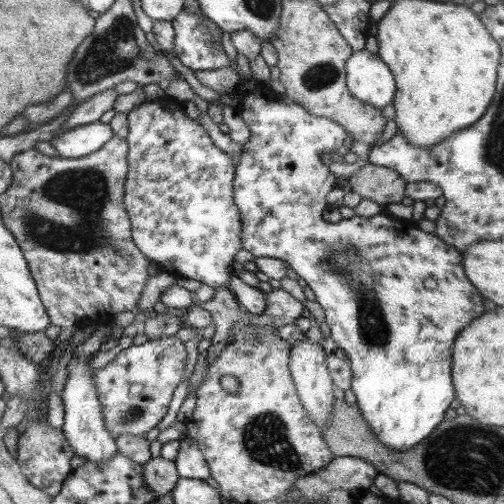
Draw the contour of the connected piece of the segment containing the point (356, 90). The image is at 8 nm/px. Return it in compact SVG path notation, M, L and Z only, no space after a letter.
M366 49L352 52L345 60L346 87L353 98L374 108L382 109L392 104L395 83L389 67Z

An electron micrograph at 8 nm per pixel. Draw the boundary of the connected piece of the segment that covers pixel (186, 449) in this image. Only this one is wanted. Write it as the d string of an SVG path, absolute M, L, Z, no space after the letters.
M184 436L178 441L179 450L173 459L173 464L179 478L205 480L209 477L209 467L197 446Z

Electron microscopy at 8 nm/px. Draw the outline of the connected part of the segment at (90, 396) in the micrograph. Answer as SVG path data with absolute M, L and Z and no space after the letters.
M72 351L66 365L69 378L63 388L63 424L62 434L75 456L83 458L85 462L107 462L113 454L118 452L115 442L109 437L101 415L101 406L93 383L93 373L88 373L89 359L79 360Z

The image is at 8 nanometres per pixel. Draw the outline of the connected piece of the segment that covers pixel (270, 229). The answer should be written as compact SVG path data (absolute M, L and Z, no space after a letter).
M182 8L181 12L173 18L171 22L172 28L174 29L173 51L183 66L187 66L193 72L195 70L217 70L221 67L230 66L238 73L239 81L237 86L239 87L242 101L236 110L250 132L248 141L242 146L239 164L234 166L232 182L233 203L239 209L239 222L241 223L241 230L239 230L241 248L247 250L247 252L251 252L254 258L276 258L277 260L281 260L283 264L286 262L295 271L295 274L305 281L305 284L309 286L311 292L314 294L314 301L321 305L323 309L324 321L329 328L330 337L349 359L351 372L350 389L355 395L356 401L354 405L359 410L361 417L369 425L369 429L372 430L372 434L378 442L381 442L390 450L406 452L413 446L421 443L431 434L432 430L443 421L445 410L449 408L449 405L455 399L451 376L451 344L453 344L455 336L473 318L477 318L483 312L486 312L483 309L483 298L481 298L481 295L475 290L475 287L467 280L463 272L461 253L457 252L453 247L447 246L441 238L437 238L433 233L421 232L415 226L416 222L413 220L398 220L383 212L371 217L365 217L362 220L352 220L339 224L331 224L322 218L323 210L329 207L326 203L325 196L336 185L337 180L333 174L329 173L328 166L323 165L323 162L320 160L320 155L323 152L330 153L336 151L343 144L343 140L345 140L345 130L343 130L341 125L328 118L309 114L301 105L283 95L276 95L251 76L244 77L243 72L238 69L237 62L231 61L225 54L223 46L221 46L221 30L214 23L211 23L209 18L206 18L204 15L201 18L201 15L203 14L189 14L189 12L185 12L185 8Z

